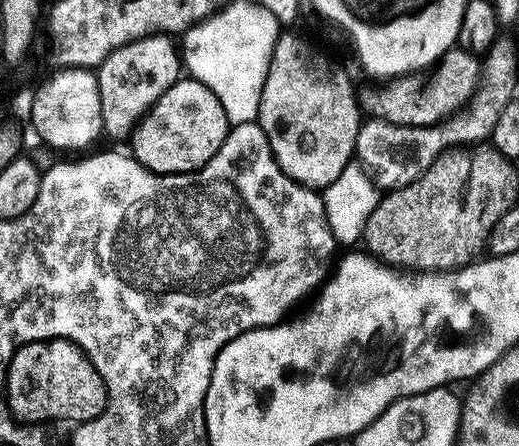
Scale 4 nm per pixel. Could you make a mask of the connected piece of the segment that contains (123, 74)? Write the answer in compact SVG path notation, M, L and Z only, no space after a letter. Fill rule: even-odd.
M164 33L147 34L113 50L102 65L97 67L96 73L102 129L114 138L129 139L143 115L154 107L156 100L160 100L164 92L168 92L168 88L179 81L180 50L173 37Z

